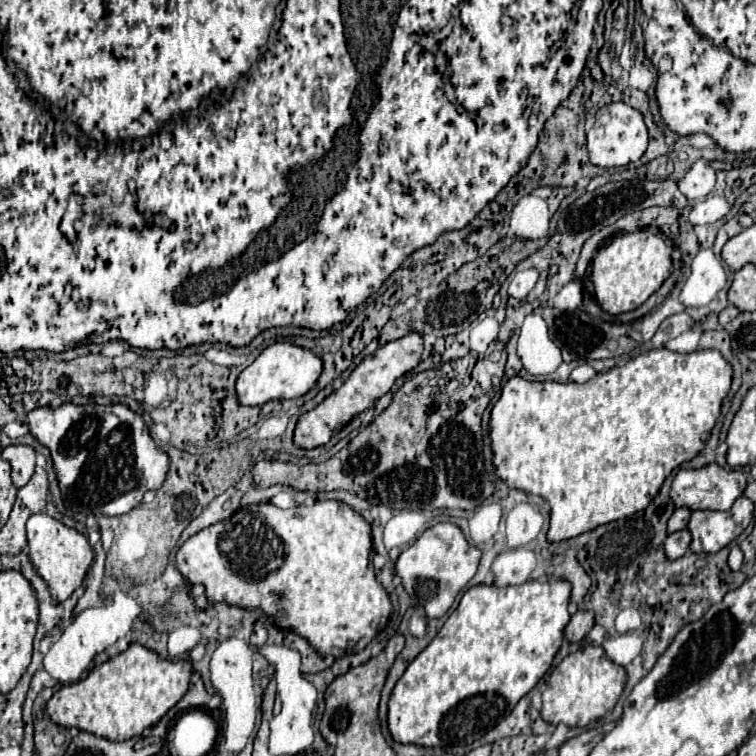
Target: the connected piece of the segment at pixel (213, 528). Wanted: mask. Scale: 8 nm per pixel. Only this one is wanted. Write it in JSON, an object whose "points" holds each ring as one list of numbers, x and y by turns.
{"points":[[316,501,314,505,306,507,306,505,298,505,294,509,280,509,272,503,260,503,260,505,248,505,240,511,236,511,232,517,210,525,206,529,202,529,200,533,192,535,176,553,176,569,184,575,184,579,192,585,200,583,206,587,206,597,210,603,228,603,228,605,236,605,242,609,262,609,268,617,274,619,274,623,280,629,290,629,296,635,304,637,322,657,326,655,334,655,334,657,342,657,348,653,358,653,362,651,378,631,382,631,388,623,388,617,392,613,392,601,386,593,386,589,382,587,382,583,376,579,376,571,370,565,370,557,372,557,372,527,370,523,356,513,348,503,344,501]]}

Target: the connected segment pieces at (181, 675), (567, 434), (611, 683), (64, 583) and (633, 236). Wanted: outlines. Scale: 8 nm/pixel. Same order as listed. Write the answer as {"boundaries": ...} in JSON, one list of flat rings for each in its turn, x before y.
{"boundaries":[[[132,643,126,651,96,665,78,683,60,687,48,701,46,711,56,725,78,727,112,741,126,741,158,723,186,695,190,675,190,661,166,661,140,643]],[[662,347,662,349,652,349,652,351,646,351,646,353,638,355,638,357,634,357,622,367,614,367,614,369,610,369,606,373,598,373,588,383,582,383,582,385,572,383,572,381,568,381,568,383,550,383,550,381,534,383,534,381,524,381,522,377,512,377,502,387,502,395,500,395,498,403,494,405,492,417,490,417,490,427,492,427,490,437,492,437,492,451,494,451,492,461,496,465,496,475,508,487,522,489,522,491,532,493,532,495,540,495,550,503,548,541,556,541,556,543,566,541,566,539,578,537,578,535,582,535,586,531,592,531,592,529,596,529,596,527,600,527,604,523,610,523,610,521,640,513,642,509,646,509,650,505,650,501,658,493,664,479,681,463,691,460,704,449,706,441,710,439,710,433,716,427,716,421,720,417,722,403,724,403,724,399,726,399,726,395,730,391,732,375,734,375,732,365,716,349,700,349,700,351,682,354]],[[586,643,552,669,542,693,542,719,552,725,566,723,568,727,586,727,614,709,624,685,626,669,612,663,602,647]],[[36,513,34,517,30,517,26,529,28,529,28,549,30,549,28,557,32,565,36,567,38,575,42,575,44,581,48,583,52,597,56,601,66,601,74,593,74,589,82,585,94,561,92,545,80,531,66,527,64,523,50,517,48,513]],[[638,229,636,233,620,233,610,245,602,247,594,259,592,285,598,305,610,313,620,315,638,309,652,293,656,293,662,283,672,273,672,245,648,229]]]}

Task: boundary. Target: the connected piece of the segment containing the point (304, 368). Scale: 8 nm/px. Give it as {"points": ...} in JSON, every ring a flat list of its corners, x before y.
{"points":[[280,341,266,347,256,357,256,361,240,373,236,381,238,401,242,405,262,405,274,399,296,399,308,393,318,383,320,375,322,375,322,359,314,351,298,347,288,341]]}

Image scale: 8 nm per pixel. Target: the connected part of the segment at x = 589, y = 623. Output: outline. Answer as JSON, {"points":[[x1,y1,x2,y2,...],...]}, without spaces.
{"points":[[578,611,572,615,570,623,566,625,566,639,570,643,580,643,594,627,594,613,592,611]]}

